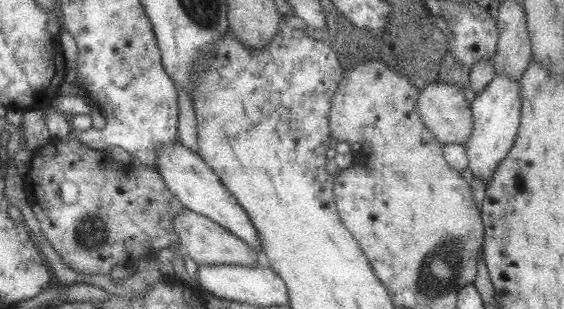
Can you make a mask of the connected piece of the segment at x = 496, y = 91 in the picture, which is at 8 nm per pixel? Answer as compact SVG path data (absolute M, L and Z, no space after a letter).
M496 75L494 81L491 81L491 84L487 85L482 93L476 95L470 109L473 117L472 133L464 144L467 159L469 159L468 168L479 181L483 181L487 186L499 162L507 157L519 132L521 121L520 83Z

